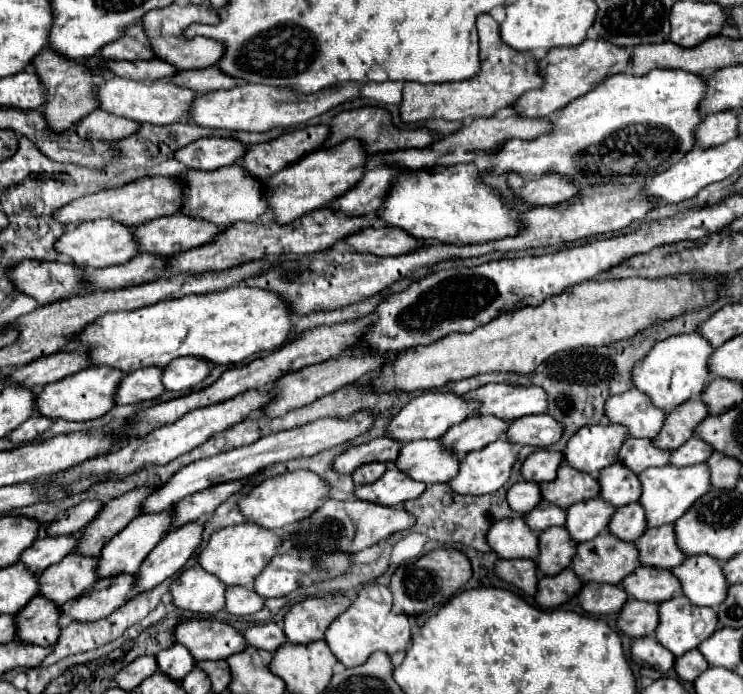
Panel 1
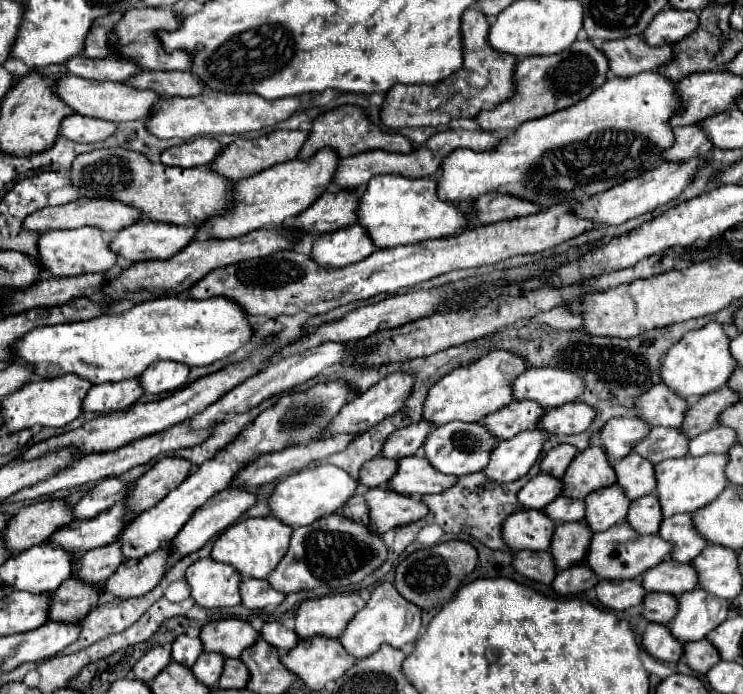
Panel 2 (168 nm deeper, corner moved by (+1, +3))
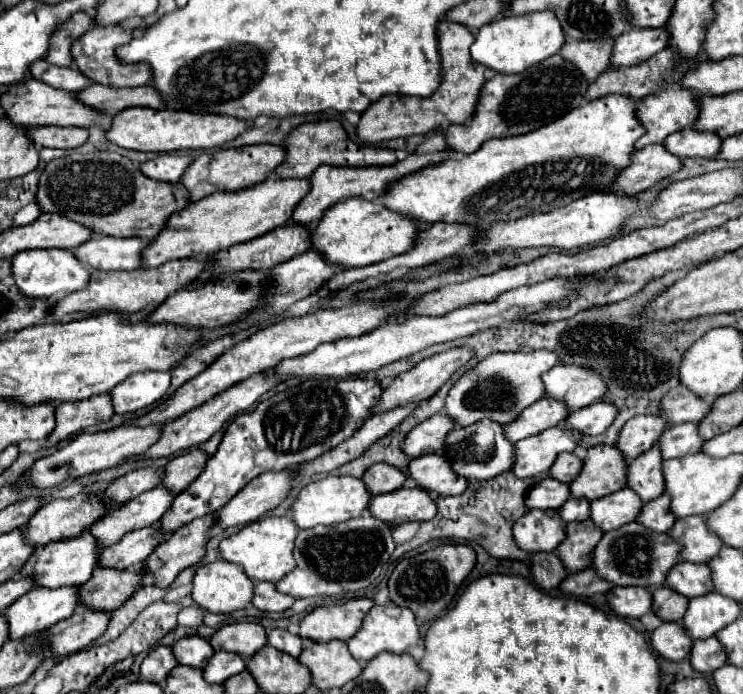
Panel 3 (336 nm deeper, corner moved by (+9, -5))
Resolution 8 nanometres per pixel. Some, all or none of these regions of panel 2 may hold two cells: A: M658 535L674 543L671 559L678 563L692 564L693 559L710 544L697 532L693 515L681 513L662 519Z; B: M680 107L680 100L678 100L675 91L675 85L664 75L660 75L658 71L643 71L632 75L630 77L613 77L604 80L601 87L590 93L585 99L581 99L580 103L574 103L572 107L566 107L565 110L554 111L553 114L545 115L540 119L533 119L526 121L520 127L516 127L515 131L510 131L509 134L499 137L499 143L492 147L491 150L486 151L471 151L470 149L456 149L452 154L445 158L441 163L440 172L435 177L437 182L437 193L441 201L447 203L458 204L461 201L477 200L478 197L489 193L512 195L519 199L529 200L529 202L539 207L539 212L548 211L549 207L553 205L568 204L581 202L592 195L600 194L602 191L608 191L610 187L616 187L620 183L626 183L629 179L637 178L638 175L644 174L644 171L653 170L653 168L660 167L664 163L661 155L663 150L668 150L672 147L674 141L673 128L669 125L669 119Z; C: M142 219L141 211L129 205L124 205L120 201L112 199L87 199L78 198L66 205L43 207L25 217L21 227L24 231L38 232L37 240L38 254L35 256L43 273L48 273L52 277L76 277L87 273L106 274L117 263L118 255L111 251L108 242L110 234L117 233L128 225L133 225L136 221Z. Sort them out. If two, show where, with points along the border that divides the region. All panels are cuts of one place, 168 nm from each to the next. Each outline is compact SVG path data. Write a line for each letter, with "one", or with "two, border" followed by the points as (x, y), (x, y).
A: one
B: one
C: two, border (39, 234), (46, 230), (94, 226), (108, 235)

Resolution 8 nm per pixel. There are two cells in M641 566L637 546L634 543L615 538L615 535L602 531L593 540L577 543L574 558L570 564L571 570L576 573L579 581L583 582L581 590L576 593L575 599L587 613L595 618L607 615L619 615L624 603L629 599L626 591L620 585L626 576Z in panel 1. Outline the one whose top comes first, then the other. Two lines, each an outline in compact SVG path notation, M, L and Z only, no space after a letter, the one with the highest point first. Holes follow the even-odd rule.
M602 531L593 540L577 543L574 558L570 564L571 570L576 573L583 583L602 583L619 585L626 576L641 566L637 546L634 543L615 538L615 535Z
M583 583L575 599L584 613L602 618L611 614L619 615L629 597L620 584Z

